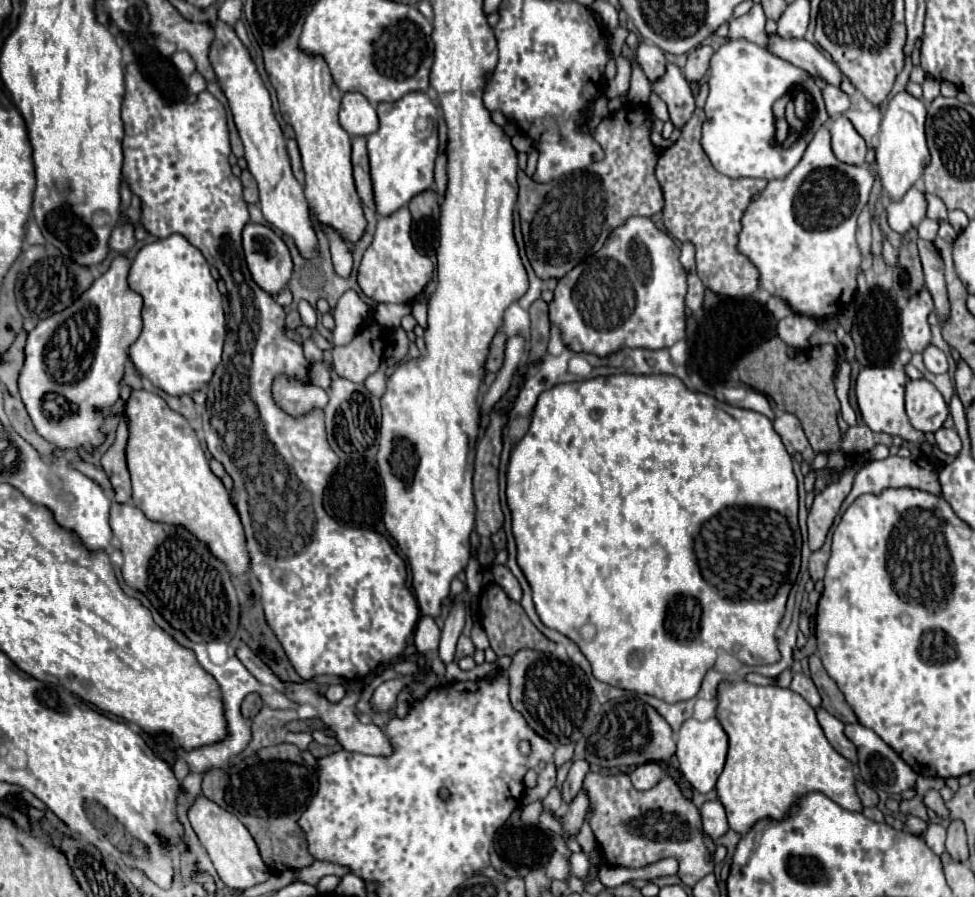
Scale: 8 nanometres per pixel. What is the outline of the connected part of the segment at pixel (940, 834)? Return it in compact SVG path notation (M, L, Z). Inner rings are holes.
M929 825L925 833L925 843L935 855L945 853L945 827L943 825Z

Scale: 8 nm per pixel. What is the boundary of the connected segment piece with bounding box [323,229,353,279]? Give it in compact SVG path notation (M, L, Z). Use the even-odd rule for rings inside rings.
M323 229L327 239L329 239L329 245L331 245L331 257L333 257L333 267L335 267L335 273L343 279L347 279L353 271L353 259L351 259L351 251L347 247L347 243L333 231L333 229Z

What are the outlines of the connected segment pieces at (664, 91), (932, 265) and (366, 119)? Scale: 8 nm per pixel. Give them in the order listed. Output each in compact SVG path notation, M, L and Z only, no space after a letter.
M667 63L665 73L659 79L651 81L651 91L667 103L675 127L681 129L691 119L695 111L695 99L689 81L675 63Z
M919 239L917 245L919 245L921 263L923 263L925 285L935 299L935 311L939 317L945 317L947 315L947 293L945 293L947 289L943 283L943 259L931 241Z
M345 93L339 123L351 137L367 137L379 129L375 107L361 93Z

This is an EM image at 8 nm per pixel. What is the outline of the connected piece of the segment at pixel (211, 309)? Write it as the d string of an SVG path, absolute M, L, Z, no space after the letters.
M177 233L145 245L131 263L129 287L143 297L143 331L129 349L139 375L169 395L199 391L221 363L225 341L223 297L203 253Z

